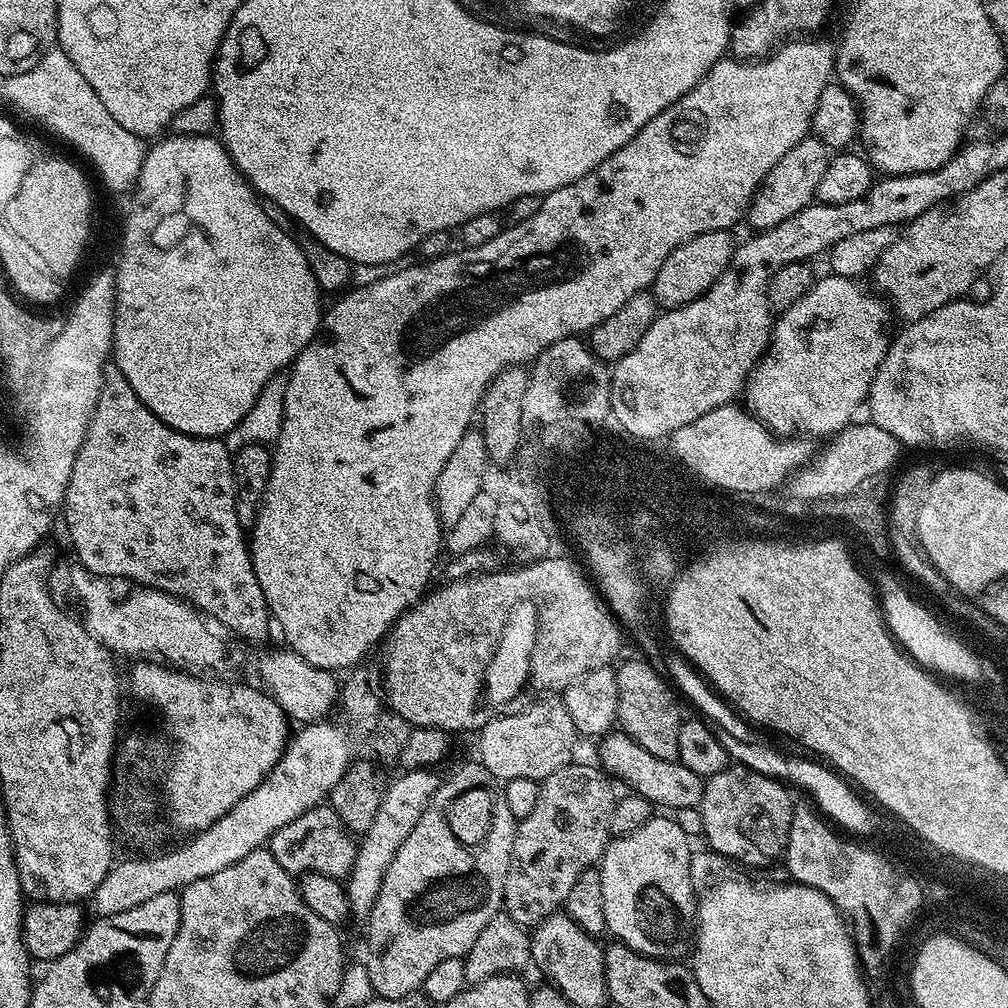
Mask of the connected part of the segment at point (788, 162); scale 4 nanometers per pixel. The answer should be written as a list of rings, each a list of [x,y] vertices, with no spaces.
[[[805,138],[798,142],[798,146],[786,150],[786,154],[782,154],[782,158],[778,158],[776,165],[764,175],[764,181],[752,195],[752,202],[746,213],[746,224],[748,220],[752,230],[773,228],[786,222],[786,218],[794,218],[798,210],[807,208],[816,200],[818,182],[826,170],[829,159],[830,150],[819,138]]]

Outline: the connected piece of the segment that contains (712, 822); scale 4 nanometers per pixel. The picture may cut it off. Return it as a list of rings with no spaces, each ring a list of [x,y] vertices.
[[[729,766],[707,777],[698,815],[704,822],[709,846],[732,860],[741,860],[756,868],[771,860],[779,861],[788,849],[790,838],[794,807],[791,794],[789,785],[783,780],[775,780],[773,776],[755,772],[753,768]]]

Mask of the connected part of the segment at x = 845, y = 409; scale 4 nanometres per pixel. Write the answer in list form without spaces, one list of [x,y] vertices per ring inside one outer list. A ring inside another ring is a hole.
[[[827,274],[815,281],[810,290],[806,290],[806,294],[802,294],[802,298],[798,298],[798,302],[794,302],[794,306],[790,306],[784,312],[779,313],[778,319],[775,321],[772,330],[772,341],[768,343],[768,351],[760,357],[760,363],[756,365],[755,372],[752,373],[747,385],[746,396],[748,392],[747,403],[750,405],[751,411],[755,413],[759,419],[763,420],[775,435],[781,438],[791,437],[793,434],[808,434],[804,432],[817,432],[820,436],[831,437],[833,434],[841,432],[849,424],[853,423],[855,414],[859,408],[868,399],[868,391],[872,389],[872,379],[876,377],[876,370],[880,363],[884,360],[885,354],[888,352],[890,336],[884,333],[884,306],[880,302],[879,295],[871,296],[868,292],[863,292],[859,288],[855,279],[847,276],[837,276],[835,274]]]

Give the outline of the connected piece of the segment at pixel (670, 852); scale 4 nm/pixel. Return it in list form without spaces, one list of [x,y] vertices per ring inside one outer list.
[[[653,815],[651,820],[638,826],[638,830],[609,840],[608,847],[598,861],[598,871],[602,878],[602,906],[607,931],[613,932],[616,935],[613,937],[619,943],[638,954],[653,956],[655,960],[671,961],[680,958],[684,947],[685,952],[689,947],[698,907],[698,889],[694,883],[692,848],[688,845],[688,836],[683,826],[668,816],[671,815]]]

